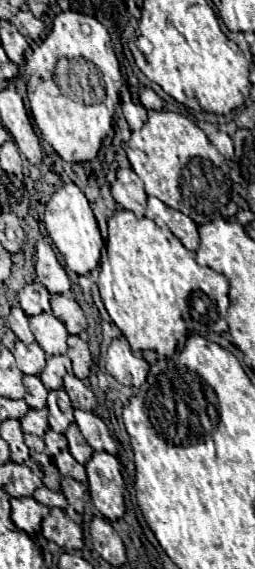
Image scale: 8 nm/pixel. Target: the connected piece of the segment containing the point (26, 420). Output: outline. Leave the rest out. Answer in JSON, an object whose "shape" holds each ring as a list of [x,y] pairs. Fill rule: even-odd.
{"shape":[[[43,407],[43,409],[29,409],[29,413],[20,420],[23,433],[31,433],[31,435],[43,437],[43,433],[49,429],[47,415],[49,415],[47,407]]]}

